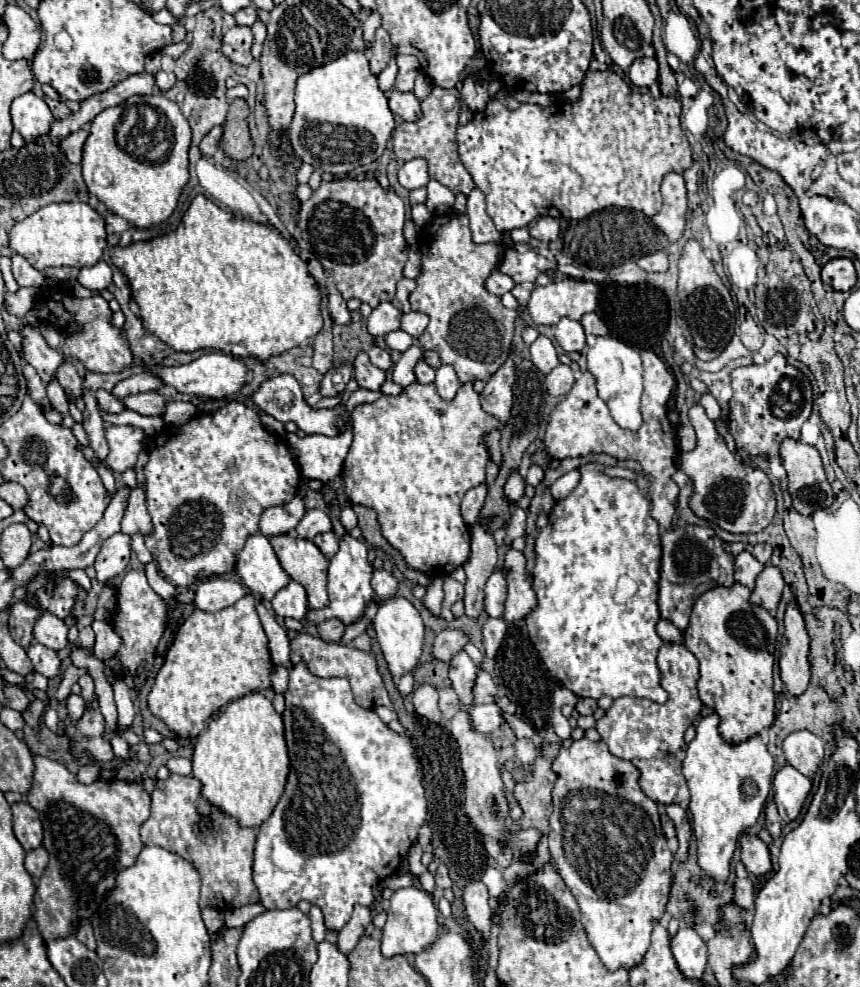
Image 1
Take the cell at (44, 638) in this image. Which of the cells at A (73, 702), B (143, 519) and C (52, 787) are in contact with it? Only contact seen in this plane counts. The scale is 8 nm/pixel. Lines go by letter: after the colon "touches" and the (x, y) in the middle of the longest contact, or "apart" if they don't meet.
A: apart
B: apart
C: apart

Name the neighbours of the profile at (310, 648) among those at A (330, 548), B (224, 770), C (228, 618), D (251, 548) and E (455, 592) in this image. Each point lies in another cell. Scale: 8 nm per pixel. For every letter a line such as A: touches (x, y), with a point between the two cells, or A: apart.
A: apart
B: apart
C: apart
D: apart
E: apart

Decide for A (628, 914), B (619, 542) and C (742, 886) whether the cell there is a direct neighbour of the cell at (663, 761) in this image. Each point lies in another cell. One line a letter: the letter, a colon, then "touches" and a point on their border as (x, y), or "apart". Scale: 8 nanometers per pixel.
A: touches (635, 767)
B: touches (659, 683)
C: apart

